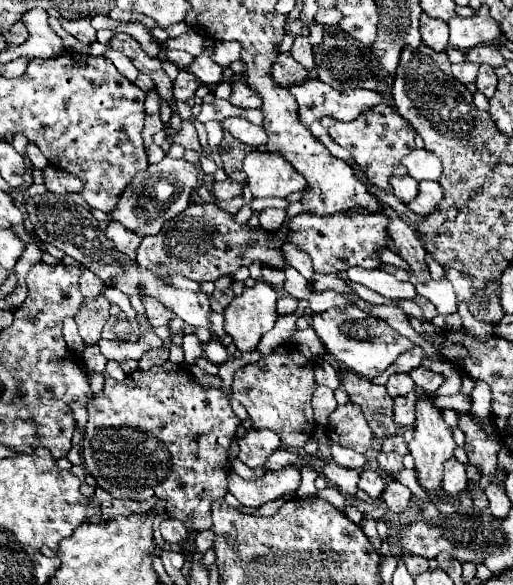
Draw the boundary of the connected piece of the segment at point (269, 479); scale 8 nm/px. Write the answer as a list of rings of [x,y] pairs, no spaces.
[[[284,467],[280,471],[268,471],[262,479],[246,481],[236,473],[228,475],[230,493],[246,507],[260,507],[268,501],[282,497],[284,493],[296,493],[300,487],[300,469]]]

